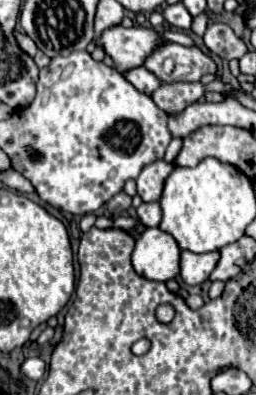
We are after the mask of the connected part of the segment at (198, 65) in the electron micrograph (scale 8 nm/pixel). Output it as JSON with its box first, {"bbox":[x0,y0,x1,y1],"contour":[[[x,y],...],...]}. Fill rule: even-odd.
{"bbox":[145,43,215,83],"contour":[[[163,43],[145,67],[163,83],[199,82],[205,73],[215,73],[215,61],[199,47],[183,47],[179,43]]]}

